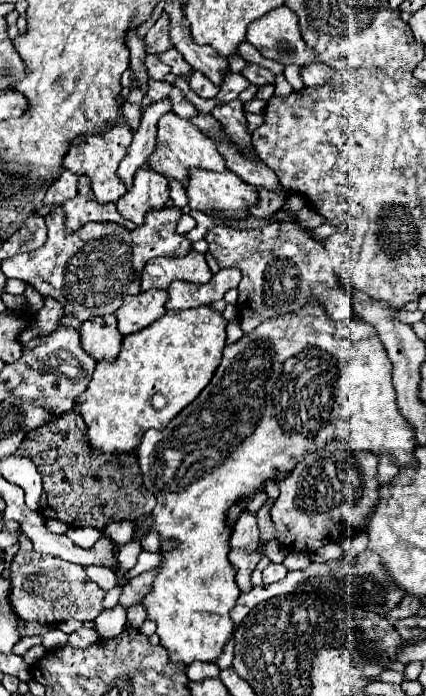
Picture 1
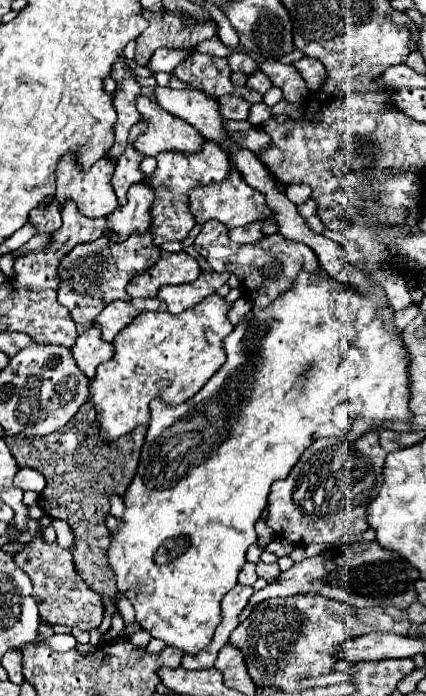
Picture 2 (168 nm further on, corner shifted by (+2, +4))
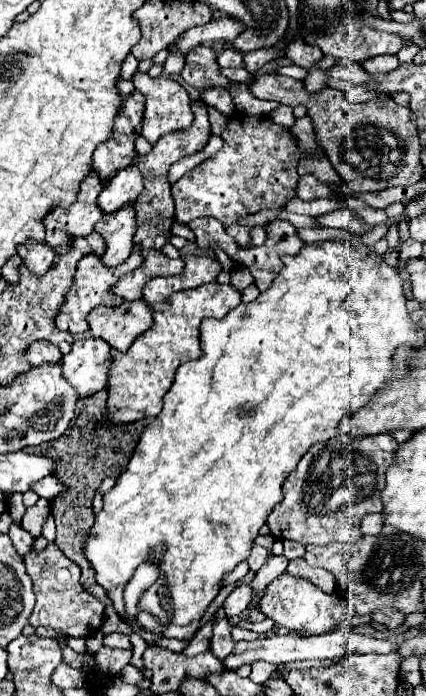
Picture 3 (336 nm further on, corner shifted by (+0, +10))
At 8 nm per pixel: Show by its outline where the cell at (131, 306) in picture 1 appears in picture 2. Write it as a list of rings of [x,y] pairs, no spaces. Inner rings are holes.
[[[137,298],[129,302],[111,302],[97,318],[95,324],[101,328],[101,338],[107,342],[113,342],[119,330],[123,330],[135,316],[141,312],[165,312],[165,302],[159,298]]]

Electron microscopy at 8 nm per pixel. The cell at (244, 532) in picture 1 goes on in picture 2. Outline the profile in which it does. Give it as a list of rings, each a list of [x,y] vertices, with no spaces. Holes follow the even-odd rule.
[[[247,562],[247,564],[243,566],[243,570],[239,572],[239,580],[237,580],[237,584],[241,584],[241,586],[253,586],[253,584],[255,584],[255,580],[257,580],[255,564]]]

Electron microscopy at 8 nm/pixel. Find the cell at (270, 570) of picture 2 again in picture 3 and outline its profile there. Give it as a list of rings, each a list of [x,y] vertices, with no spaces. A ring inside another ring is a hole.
[[[253,546],[251,554],[249,554],[249,558],[247,558],[249,568],[251,568],[253,572],[259,572],[261,566],[267,564],[267,560],[269,560],[269,550],[267,550],[267,548],[261,548],[261,546]]]

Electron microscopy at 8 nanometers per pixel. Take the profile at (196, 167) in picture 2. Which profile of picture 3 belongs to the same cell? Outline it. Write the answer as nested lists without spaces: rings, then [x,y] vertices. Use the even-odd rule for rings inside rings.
[[[193,102],[191,110],[195,114],[195,122],[189,130],[181,130],[181,132],[171,132],[165,134],[157,140],[157,144],[153,146],[153,150],[147,156],[139,156],[139,170],[145,176],[145,190],[137,196],[135,200],[135,210],[137,210],[137,232],[135,232],[135,242],[143,248],[157,248],[161,250],[169,238],[171,238],[171,228],[175,224],[175,202],[171,196],[171,184],[167,178],[169,166],[179,162],[185,156],[193,156],[197,152],[201,152],[209,138],[211,138],[211,124],[207,118],[207,106]]]

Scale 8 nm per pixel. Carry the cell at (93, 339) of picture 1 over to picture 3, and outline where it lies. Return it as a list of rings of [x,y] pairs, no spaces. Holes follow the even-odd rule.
[[[79,338],[73,342],[71,352],[63,356],[63,376],[75,386],[81,398],[107,386],[107,372],[109,372],[109,360],[111,360],[109,350],[111,348],[107,346],[107,342],[99,338]]]

